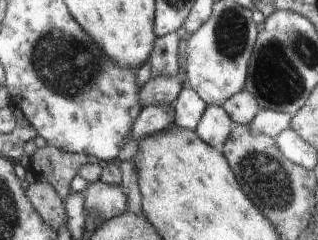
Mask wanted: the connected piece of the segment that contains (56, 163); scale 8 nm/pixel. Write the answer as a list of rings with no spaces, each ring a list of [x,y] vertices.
[[[47,144],[45,147],[36,148],[31,162],[37,181],[50,183],[58,197],[66,200],[72,179],[78,175],[80,167],[88,163],[88,157]]]

